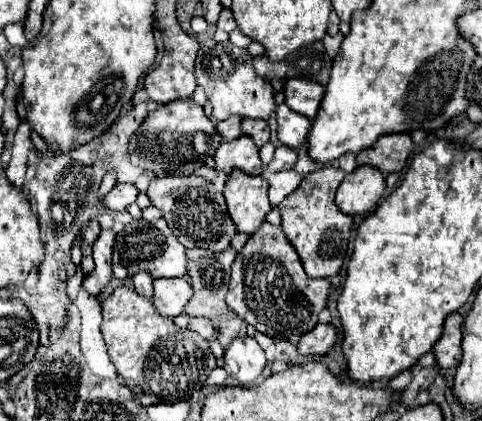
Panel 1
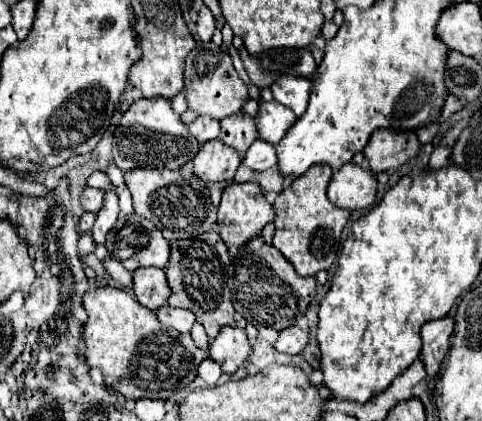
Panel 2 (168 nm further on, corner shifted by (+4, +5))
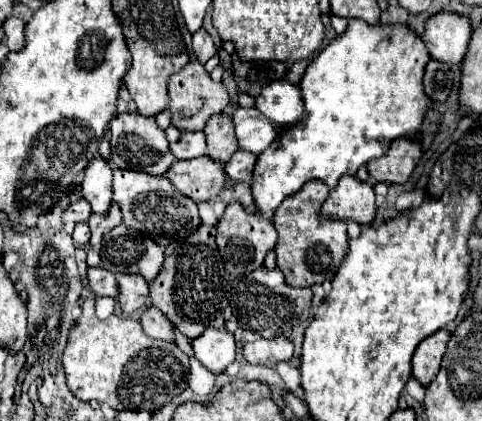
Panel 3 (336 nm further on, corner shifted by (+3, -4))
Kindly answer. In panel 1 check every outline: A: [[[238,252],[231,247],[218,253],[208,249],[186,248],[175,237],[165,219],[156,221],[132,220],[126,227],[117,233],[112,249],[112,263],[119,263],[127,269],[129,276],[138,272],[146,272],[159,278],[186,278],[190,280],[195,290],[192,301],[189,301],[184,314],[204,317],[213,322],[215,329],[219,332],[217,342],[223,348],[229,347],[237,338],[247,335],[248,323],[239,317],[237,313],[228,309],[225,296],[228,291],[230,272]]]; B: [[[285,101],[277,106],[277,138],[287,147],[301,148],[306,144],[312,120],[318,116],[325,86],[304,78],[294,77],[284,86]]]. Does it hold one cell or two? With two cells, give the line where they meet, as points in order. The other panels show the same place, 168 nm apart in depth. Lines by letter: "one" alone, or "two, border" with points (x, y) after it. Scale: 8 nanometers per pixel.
A: two, border (186, 248), (186, 263), (186, 277)
B: two, border (284, 101), (293, 110), (311, 120)

